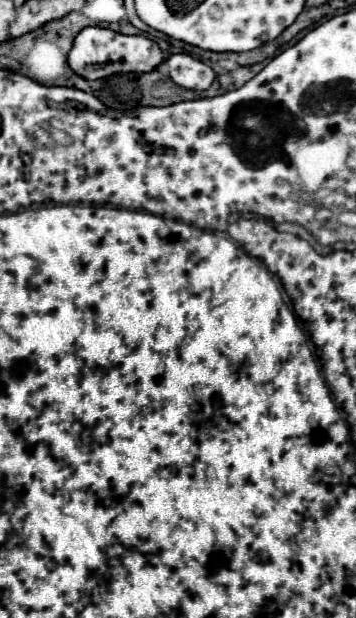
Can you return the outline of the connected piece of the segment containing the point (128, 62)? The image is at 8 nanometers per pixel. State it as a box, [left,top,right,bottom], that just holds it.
[67,27,155,79]

